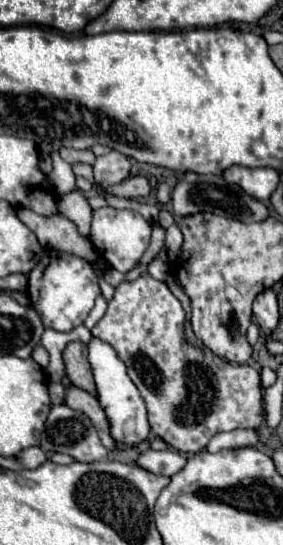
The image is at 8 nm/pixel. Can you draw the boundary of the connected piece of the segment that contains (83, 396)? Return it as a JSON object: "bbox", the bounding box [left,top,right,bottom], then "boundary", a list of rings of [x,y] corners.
{"bbox":[65,386,117,450],"boundary":[[[71,386],[67,390],[67,402],[65,404],[79,410],[79,412],[83,412],[83,414],[87,414],[91,418],[91,422],[99,430],[101,442],[103,442],[103,446],[107,446],[107,450],[113,450],[117,446],[117,442],[113,440],[113,436],[109,432],[109,420],[107,420],[103,408],[99,406],[99,402],[91,394],[87,394],[85,390],[79,390],[77,386]]]}

